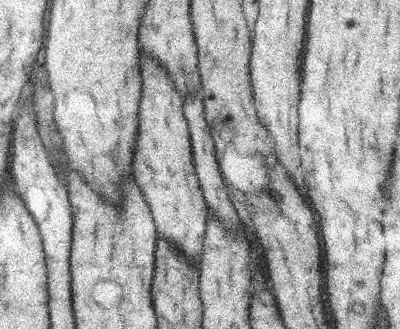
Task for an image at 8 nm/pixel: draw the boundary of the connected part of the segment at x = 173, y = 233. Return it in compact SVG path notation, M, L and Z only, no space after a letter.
M142 49L142 78L143 97L139 110L139 139L135 147L135 159L133 159L133 174L141 191L150 205L155 225L160 238L176 245L176 248L186 255L191 265L198 265L199 254L202 252L203 240L206 231L206 215L209 212L206 199L202 197L201 186L198 184L198 176L194 173L193 147L190 146L190 129L187 125L185 114L182 112L183 95L179 93L170 75L155 58L143 56Z

